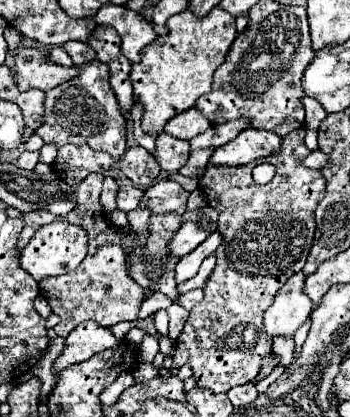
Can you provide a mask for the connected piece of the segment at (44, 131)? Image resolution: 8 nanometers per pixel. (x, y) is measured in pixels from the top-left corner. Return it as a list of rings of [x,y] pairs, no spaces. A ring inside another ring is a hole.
[[[91,60],[79,66],[79,76],[67,80],[61,86],[45,92],[45,114],[43,124],[35,128],[35,134],[57,148],[65,144],[87,144],[93,150],[111,154],[113,162],[119,162],[125,154],[125,118],[117,106],[117,98],[105,82],[107,64]]]

